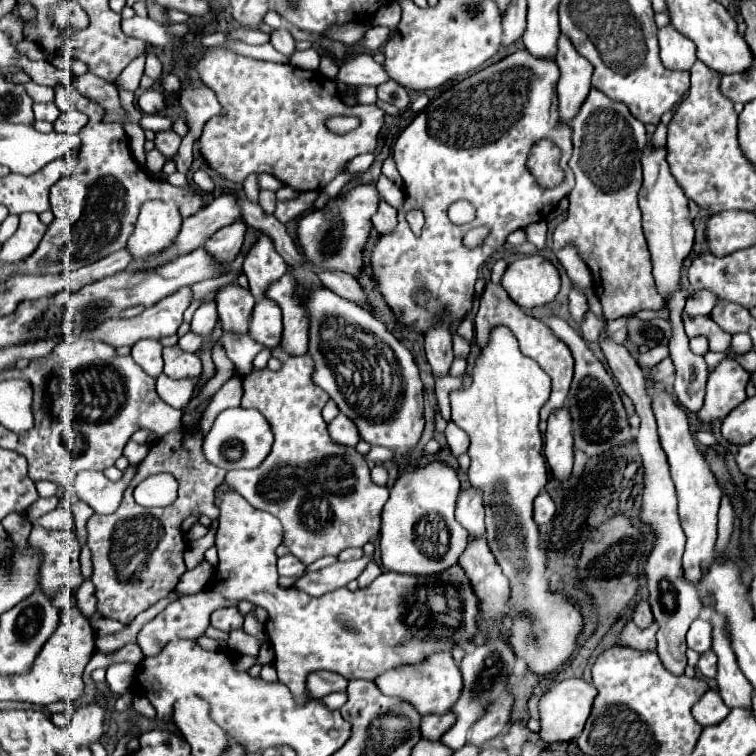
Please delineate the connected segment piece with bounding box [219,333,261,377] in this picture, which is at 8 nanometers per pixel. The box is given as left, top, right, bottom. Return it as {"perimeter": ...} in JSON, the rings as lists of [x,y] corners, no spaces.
{"perimeter":[[[225,333],[219,341],[223,343],[227,357],[235,363],[237,373],[241,373],[241,377],[245,377],[253,369],[253,359],[261,351],[261,347],[251,337],[245,337],[245,335],[235,337],[231,333]]]}

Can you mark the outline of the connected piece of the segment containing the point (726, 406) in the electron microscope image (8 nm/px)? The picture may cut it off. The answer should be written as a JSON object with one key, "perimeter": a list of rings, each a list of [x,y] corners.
{"perimeter":[[[723,359],[715,371],[709,375],[707,381],[707,395],[705,403],[699,409],[701,425],[721,421],[725,415],[729,415],[737,403],[743,403],[747,399],[745,385],[749,383],[749,373],[733,359]]]}

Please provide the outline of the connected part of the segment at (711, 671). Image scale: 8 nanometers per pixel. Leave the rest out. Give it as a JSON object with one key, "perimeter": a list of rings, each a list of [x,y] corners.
{"perimeter":[[[707,651],[699,659],[699,671],[705,679],[713,679],[717,675],[717,655],[713,651]]]}

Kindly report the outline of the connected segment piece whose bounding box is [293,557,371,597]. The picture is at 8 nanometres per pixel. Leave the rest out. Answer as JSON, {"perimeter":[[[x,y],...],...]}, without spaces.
{"perimeter":[[[361,557],[357,561],[347,561],[347,563],[337,561],[321,571],[305,573],[301,579],[297,579],[293,583],[293,587],[299,591],[305,591],[311,597],[319,597],[323,593],[345,587],[349,581],[357,579],[369,561],[371,561],[371,557]]]}

